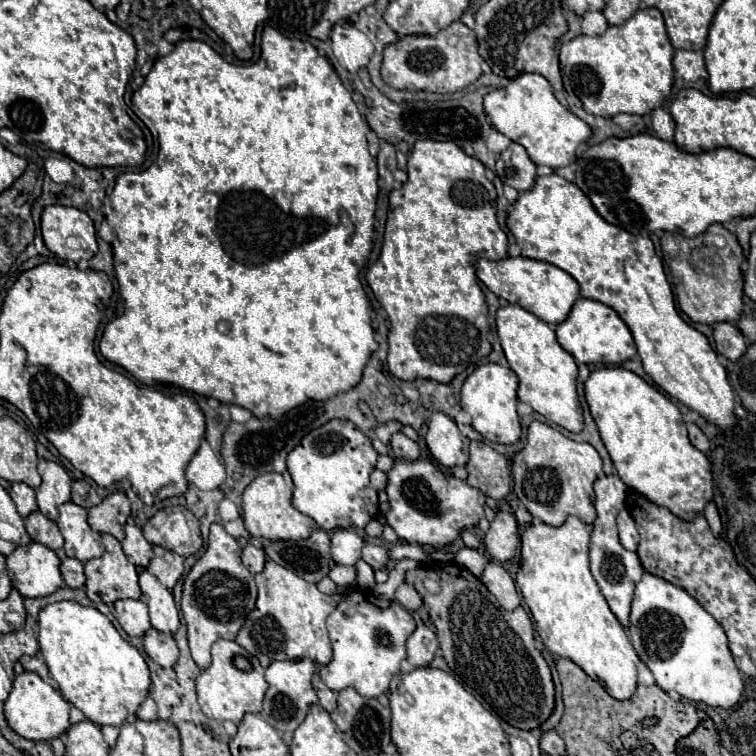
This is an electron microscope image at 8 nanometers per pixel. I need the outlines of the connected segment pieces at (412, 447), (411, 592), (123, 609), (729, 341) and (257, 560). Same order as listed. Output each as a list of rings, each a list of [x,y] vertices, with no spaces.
[[[403,432],[393,434],[391,452],[395,460],[417,460],[419,458],[419,446],[413,440],[409,440]]]
[[[409,584],[399,586],[399,588],[397,588],[397,592],[395,592],[395,598],[397,598],[397,602],[399,602],[399,604],[403,604],[409,612],[415,612],[417,608],[421,608],[421,606],[423,606],[423,600],[421,600],[419,592],[417,592],[415,588],[411,588]]]
[[[117,600],[115,618],[129,636],[143,636],[149,628],[149,608],[141,600]]]
[[[717,322],[713,326],[713,338],[715,338],[715,348],[719,354],[727,356],[729,360],[737,360],[747,344],[745,344],[745,336],[739,332],[739,328],[733,322]]]
[[[247,544],[243,548],[243,564],[253,572],[253,574],[259,574],[265,566],[265,550],[261,546],[255,546],[255,544]]]

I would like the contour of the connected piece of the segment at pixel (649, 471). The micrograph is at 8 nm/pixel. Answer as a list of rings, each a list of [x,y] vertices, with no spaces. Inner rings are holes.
[[[615,366],[591,372],[585,382],[585,398],[613,466],[627,488],[671,510],[681,520],[701,516],[713,498],[711,464],[689,442],[679,408],[641,376]]]

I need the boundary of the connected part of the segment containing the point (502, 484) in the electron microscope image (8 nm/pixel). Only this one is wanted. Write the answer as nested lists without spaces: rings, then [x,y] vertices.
[[[473,440],[469,446],[469,462],[467,462],[467,482],[491,496],[493,500],[501,500],[511,490],[511,462],[507,456],[495,452],[491,446]]]

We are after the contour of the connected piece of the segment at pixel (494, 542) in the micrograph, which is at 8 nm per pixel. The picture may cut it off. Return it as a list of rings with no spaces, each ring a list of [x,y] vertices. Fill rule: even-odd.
[[[499,512],[495,520],[491,522],[491,528],[487,530],[485,538],[485,550],[495,562],[508,562],[511,560],[519,546],[519,532],[517,532],[517,520],[509,512]]]

